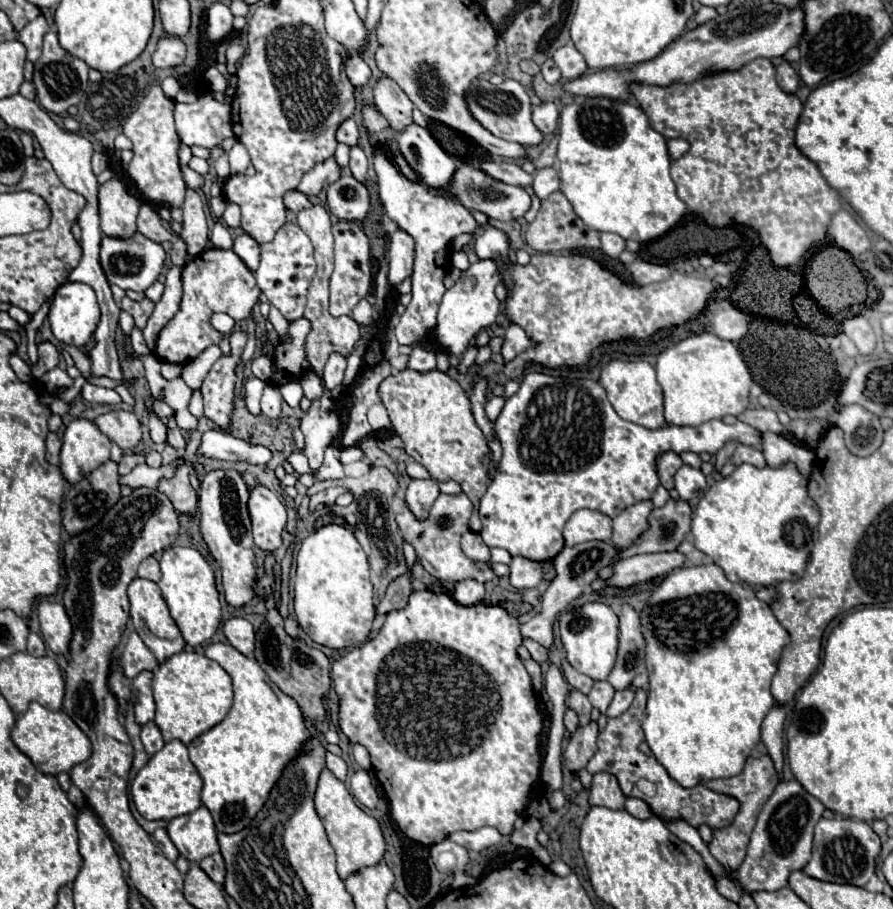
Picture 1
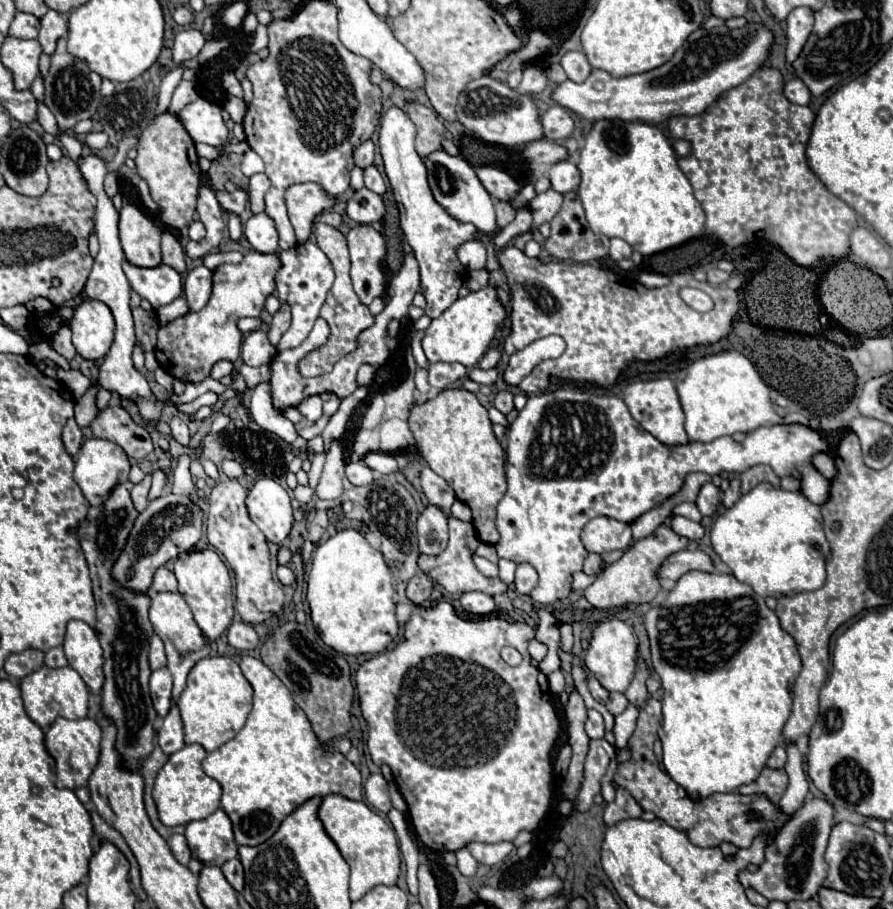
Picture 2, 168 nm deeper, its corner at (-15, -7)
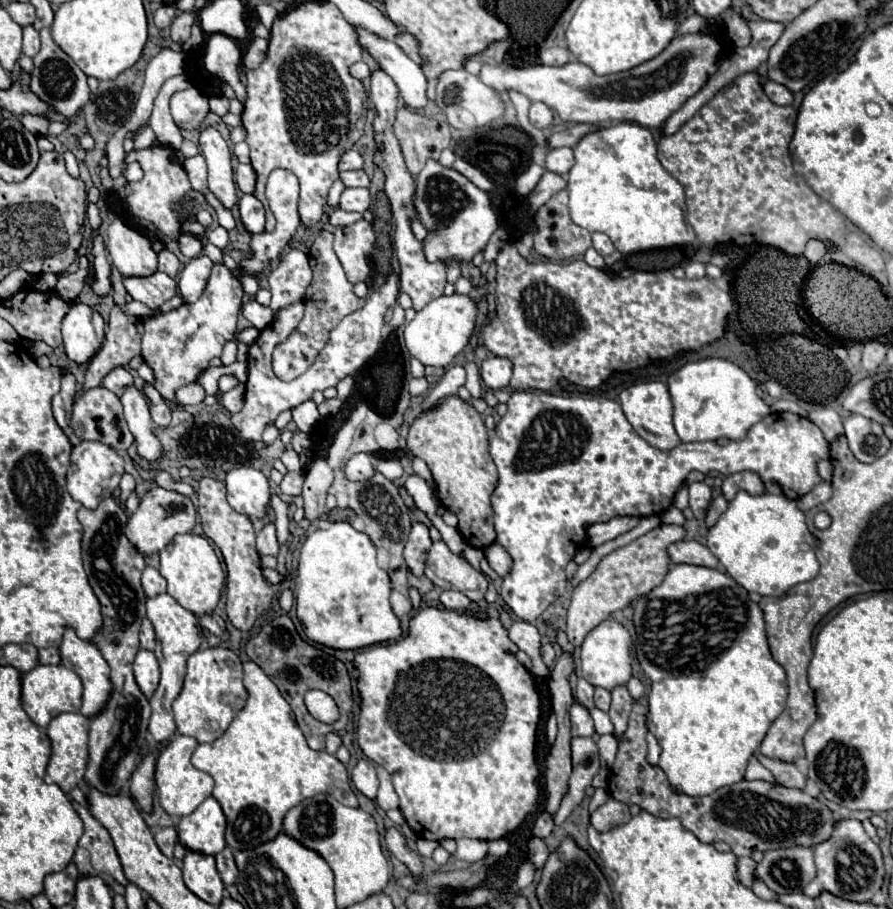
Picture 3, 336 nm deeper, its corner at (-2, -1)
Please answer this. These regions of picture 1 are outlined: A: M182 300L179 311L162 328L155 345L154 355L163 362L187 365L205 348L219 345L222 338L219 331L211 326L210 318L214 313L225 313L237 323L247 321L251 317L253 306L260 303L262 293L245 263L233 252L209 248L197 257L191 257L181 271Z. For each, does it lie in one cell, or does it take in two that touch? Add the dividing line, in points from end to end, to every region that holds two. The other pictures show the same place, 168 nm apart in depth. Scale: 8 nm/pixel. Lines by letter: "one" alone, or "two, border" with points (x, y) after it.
A: one

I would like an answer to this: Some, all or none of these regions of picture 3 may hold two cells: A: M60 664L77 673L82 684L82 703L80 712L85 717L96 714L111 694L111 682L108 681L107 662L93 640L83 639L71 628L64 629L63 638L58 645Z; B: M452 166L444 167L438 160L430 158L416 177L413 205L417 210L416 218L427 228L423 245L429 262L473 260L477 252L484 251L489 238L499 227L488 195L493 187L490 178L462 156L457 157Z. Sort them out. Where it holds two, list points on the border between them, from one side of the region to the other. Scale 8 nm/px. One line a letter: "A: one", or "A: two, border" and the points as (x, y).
A: one
B: two, border (452, 168), (454, 167), (468, 180), (487, 192)

